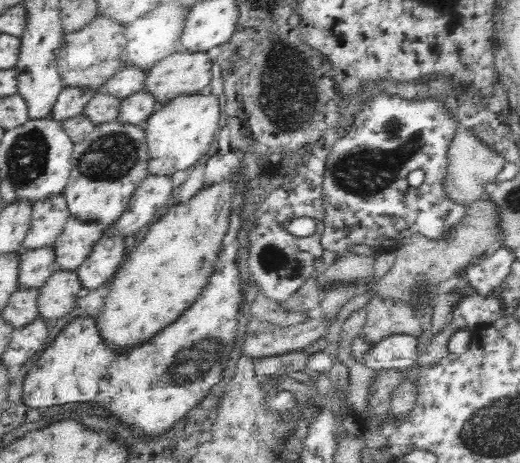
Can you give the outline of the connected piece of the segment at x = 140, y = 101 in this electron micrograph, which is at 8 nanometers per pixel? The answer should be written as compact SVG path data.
M138 92L120 101L119 114L115 121L125 126L140 126L156 110L157 103L148 92Z

